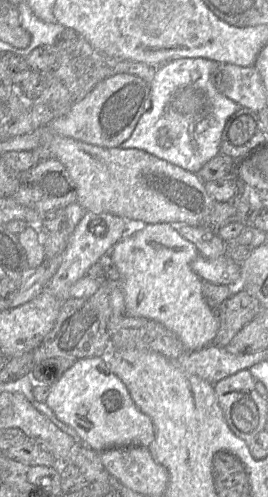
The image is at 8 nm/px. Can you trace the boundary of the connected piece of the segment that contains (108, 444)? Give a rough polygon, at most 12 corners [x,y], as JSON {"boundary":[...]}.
{"boundary":[[102,356],[78,359],[45,403],[96,452],[155,438]]}

